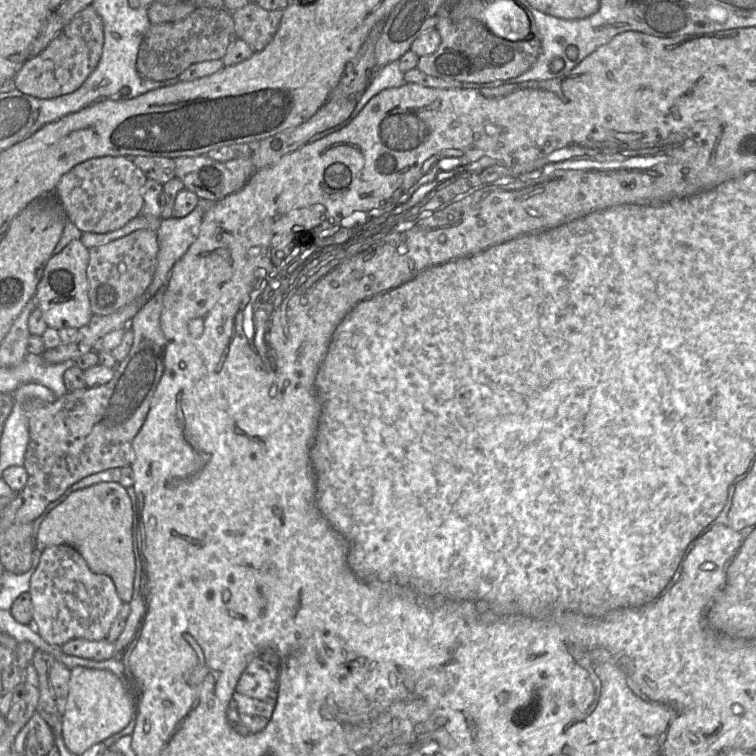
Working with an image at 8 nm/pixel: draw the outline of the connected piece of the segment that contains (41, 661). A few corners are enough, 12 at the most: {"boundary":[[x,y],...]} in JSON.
{"boundary":[[36,649],[38,713],[56,741],[69,694],[70,669]]}

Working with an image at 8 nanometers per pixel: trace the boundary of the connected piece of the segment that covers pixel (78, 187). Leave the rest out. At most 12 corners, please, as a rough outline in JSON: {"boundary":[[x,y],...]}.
{"boundary":[[124,156],[87,160],[53,194],[82,233],[140,215],[147,177]]}

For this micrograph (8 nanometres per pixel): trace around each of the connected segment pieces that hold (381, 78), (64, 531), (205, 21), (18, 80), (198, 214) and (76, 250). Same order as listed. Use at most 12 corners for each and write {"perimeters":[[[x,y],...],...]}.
{"perimeters":[[[399,61],[377,69],[359,97],[349,124],[375,95],[402,86],[404,73]],[[127,489],[73,492],[35,548],[69,545],[132,600],[135,513]],[[196,8],[150,26],[136,69],[173,79],[222,59],[236,39],[232,12]],[[80,11],[14,77],[20,92],[52,99],[98,65],[101,16]],[[204,213],[162,219],[149,301],[165,290],[175,263],[194,242]],[[72,240],[48,260],[34,297],[48,327],[93,317],[89,249]]]}

